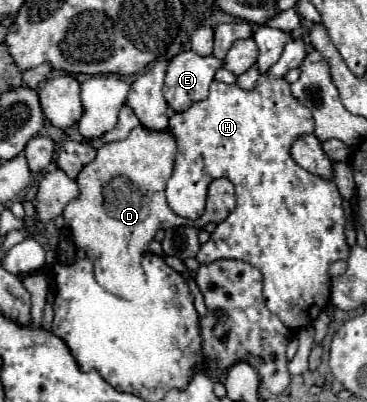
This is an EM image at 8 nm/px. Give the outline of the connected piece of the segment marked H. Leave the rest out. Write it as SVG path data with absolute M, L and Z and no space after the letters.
M289 41L281 59L263 75L259 75L257 85L251 91L239 85L227 85L223 81L213 81L209 97L195 101L189 109L177 111L169 117L169 131L177 141L177 157L171 177L167 179L167 203L173 213L197 219L205 209L205 195L211 181L227 177L235 185L237 207L229 213L225 221L217 225L211 233L209 247L201 247L197 253L199 263L213 263L219 259L239 259L251 263L263 273L263 295L267 309L277 315L291 331L309 327L311 321L329 303L329 267L339 259L349 257L349 247L345 245L343 233L343 199L335 185L329 185L317 175L307 173L291 157L291 145L301 137L315 131L313 113L301 105L291 95L291 85L285 75L295 69L305 59L303 41Z

